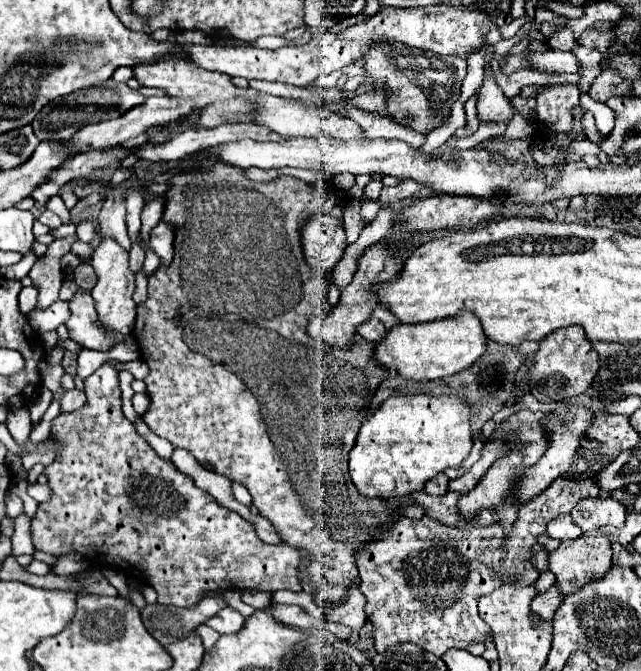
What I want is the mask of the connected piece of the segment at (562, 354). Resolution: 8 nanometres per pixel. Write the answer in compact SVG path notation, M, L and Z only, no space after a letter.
M570 325L566 329L554 331L540 343L540 349L534 355L534 367L530 369L530 393L540 403L558 403L568 397L576 397L586 393L592 387L592 379L598 371L598 357L592 351L590 341L578 325Z

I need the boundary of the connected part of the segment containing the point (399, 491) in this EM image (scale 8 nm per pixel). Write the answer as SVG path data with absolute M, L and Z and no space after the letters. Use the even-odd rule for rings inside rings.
M406 395L406 397L390 397L386 399L378 409L376 413L360 427L360 433L356 437L356 443L350 451L350 477L352 477L352 483L356 485L358 493L364 495L364 497L370 497L370 499L390 499L390 497L408 497L410 493L414 491L422 491L424 489L424 483L434 479L438 473L442 473L444 469L448 467L460 467L460 463L468 457L470 449L472 449L472 435L470 435L470 423L468 423L468 417L470 417L470 405L466 405L466 401L462 401L462 397L434 397L434 395Z

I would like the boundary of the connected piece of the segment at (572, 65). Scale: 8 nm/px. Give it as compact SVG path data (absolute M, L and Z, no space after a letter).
M550 49L550 53L546 51L530 53L526 59L530 69L542 73L576 73L578 67L578 59L572 53L554 51L554 49Z

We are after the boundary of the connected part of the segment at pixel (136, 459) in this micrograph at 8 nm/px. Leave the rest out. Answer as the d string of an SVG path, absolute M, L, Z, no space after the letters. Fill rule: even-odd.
M104 363L100 369L96 369L86 381L84 381L84 391L88 397L88 403L72 413L60 413L54 421L52 421L52 437L60 443L62 451L60 455L54 459L52 465L46 467L44 475L48 477L48 485L52 489L52 499L46 503L38 505L38 513L32 519L32 541L34 547L38 551L50 553L50 555L62 555L62 553L80 553L84 555L90 563L96 563L100 567L114 567L122 573L126 573L128 577L134 579L144 579L148 585L152 585L158 593L158 603L162 605L174 605L174 607L194 607L198 603L198 599L202 599L204 591L218 591L218 589L258 589L258 591L280 591L280 589L290 589L290 591L302 591L300 579L298 579L298 565L300 565L300 555L296 549L286 547L286 545L266 545L262 543L256 533L254 527L242 519L236 511L230 511L226 507L222 507L210 493L206 493L204 489L196 487L194 481L180 473L176 469L176 465L172 461L162 459L134 429L134 425L124 417L122 413L122 403L120 403L120 387L118 387L118 371L112 363Z

